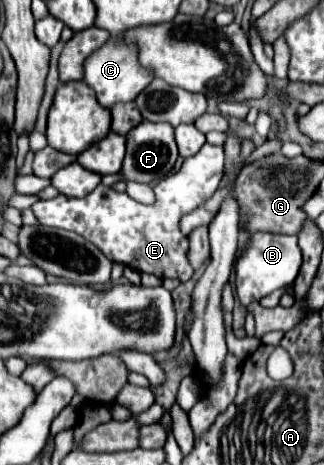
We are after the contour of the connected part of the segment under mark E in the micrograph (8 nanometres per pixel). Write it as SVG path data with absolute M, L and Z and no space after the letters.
M206 143L194 157L188 157L184 161L180 171L164 177L162 181L158 181L158 185L154 185L156 203L150 207L134 201L128 193L118 193L100 183L82 199L68 199L58 195L54 199L34 203L32 211L38 223L74 231L86 237L90 243L98 245L98 249L102 249L106 257L112 257L112 261L124 263L134 271L152 273L160 279L176 277L180 281L188 281L194 269L186 259L188 239L180 233L178 221L182 213L190 213L190 209L196 209L218 189L222 179L222 161L222 147Z

